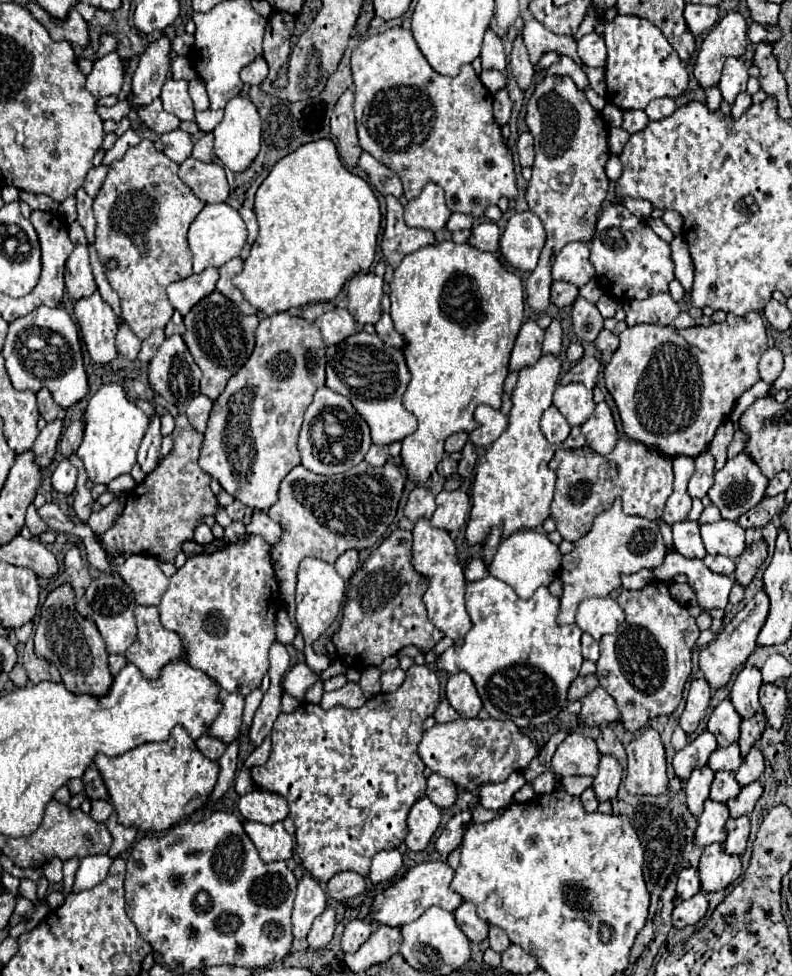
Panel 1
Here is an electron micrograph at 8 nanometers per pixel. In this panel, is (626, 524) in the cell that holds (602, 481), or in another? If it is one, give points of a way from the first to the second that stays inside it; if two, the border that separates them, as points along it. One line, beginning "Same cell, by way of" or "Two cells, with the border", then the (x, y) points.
Two cells, with the border (574, 542), (584, 537), (592, 529), (594, 520), (601, 513), (611, 509), (616, 498), (622, 499), (625, 513), (657, 520)

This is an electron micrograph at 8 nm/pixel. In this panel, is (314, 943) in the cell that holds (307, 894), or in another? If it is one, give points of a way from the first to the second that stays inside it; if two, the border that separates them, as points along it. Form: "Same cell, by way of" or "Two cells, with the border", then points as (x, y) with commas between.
Two cells, with the border (306, 938), (309, 934), (309, 931), (311, 930), (315, 917), (323, 913), (323, 911), (325, 911), (329, 904)

